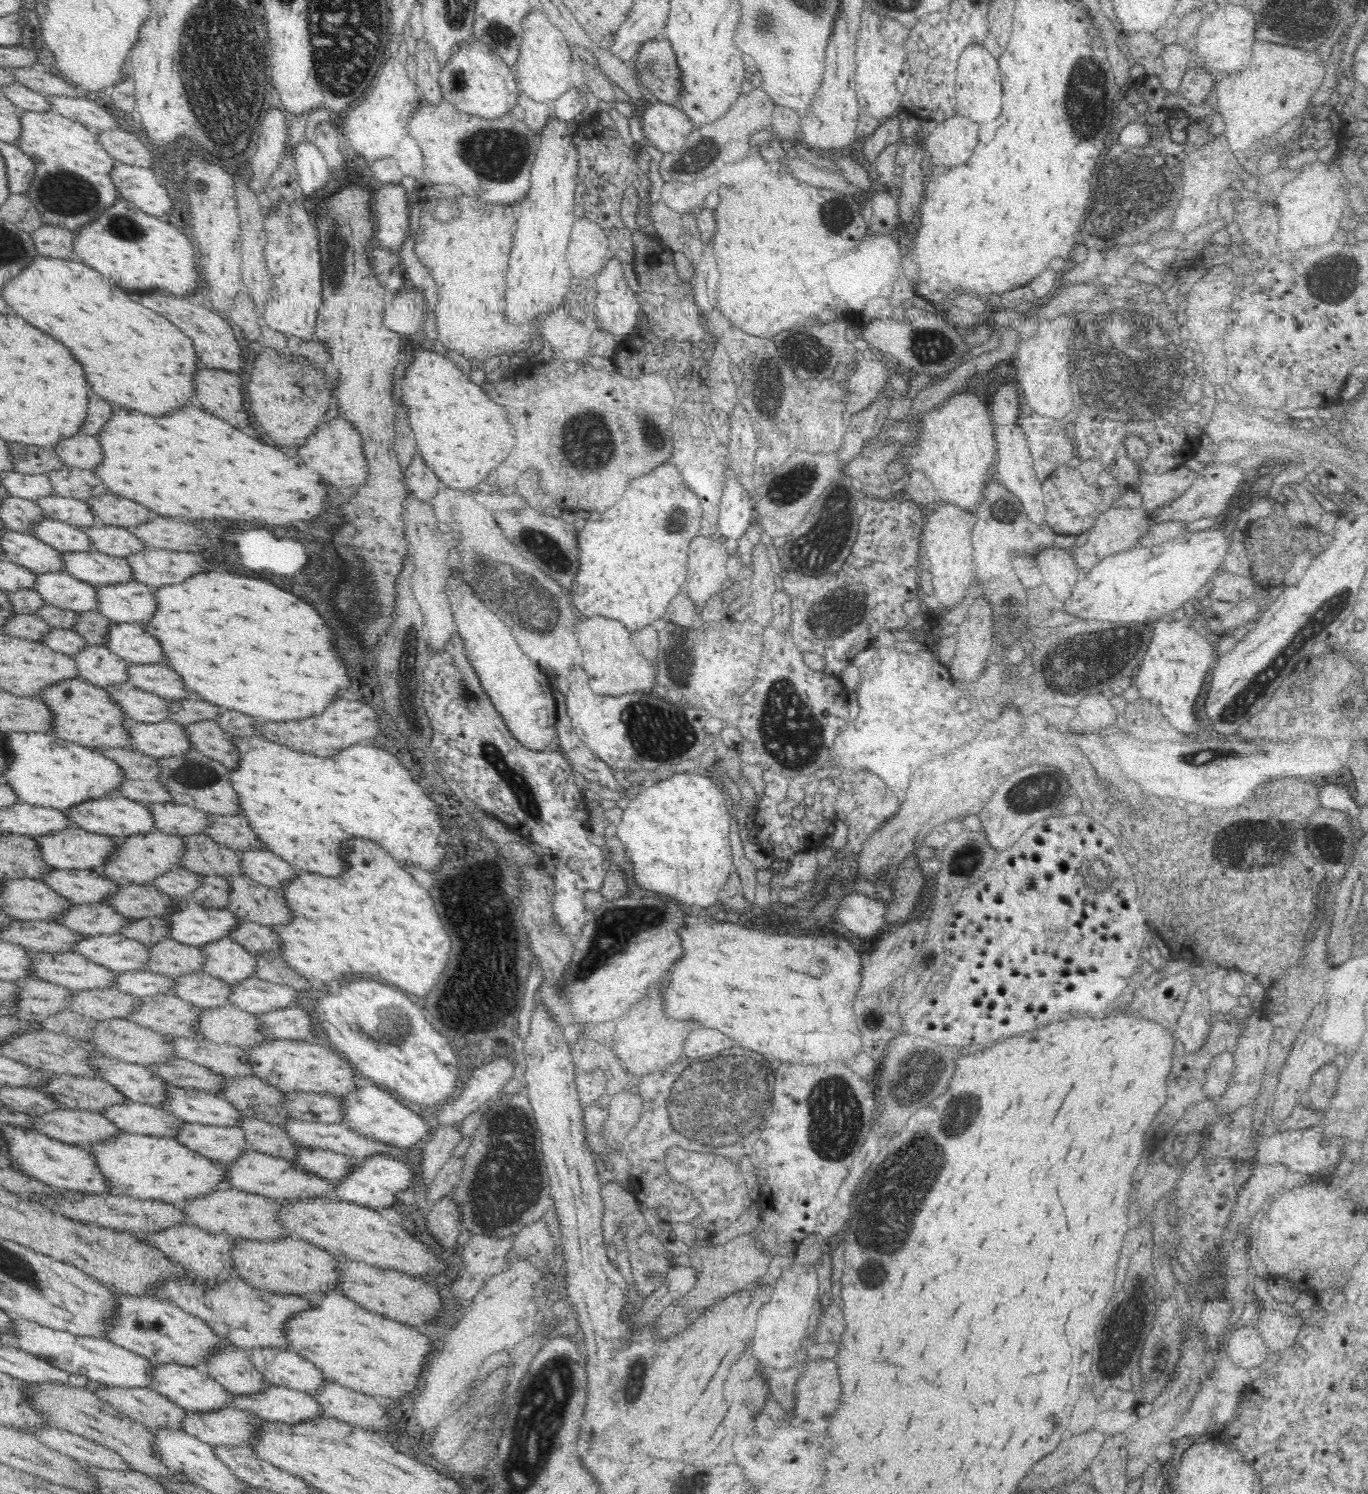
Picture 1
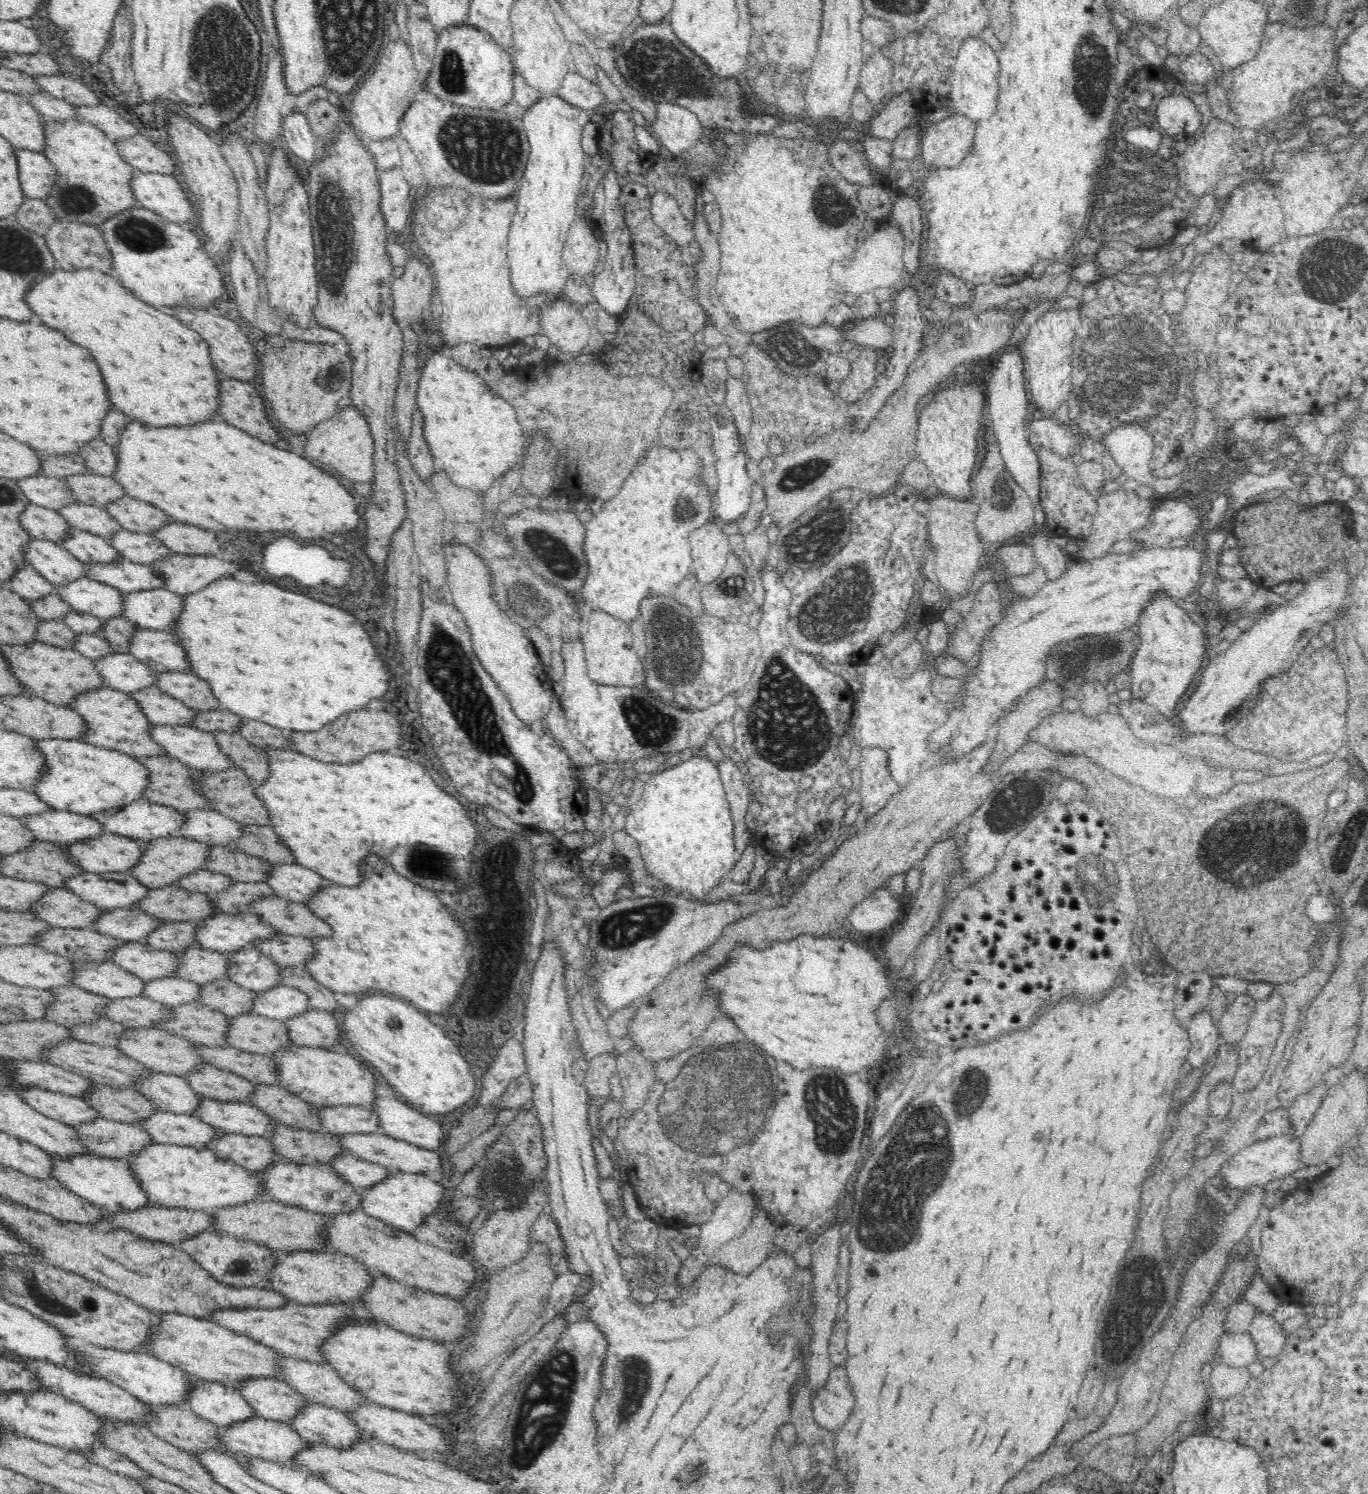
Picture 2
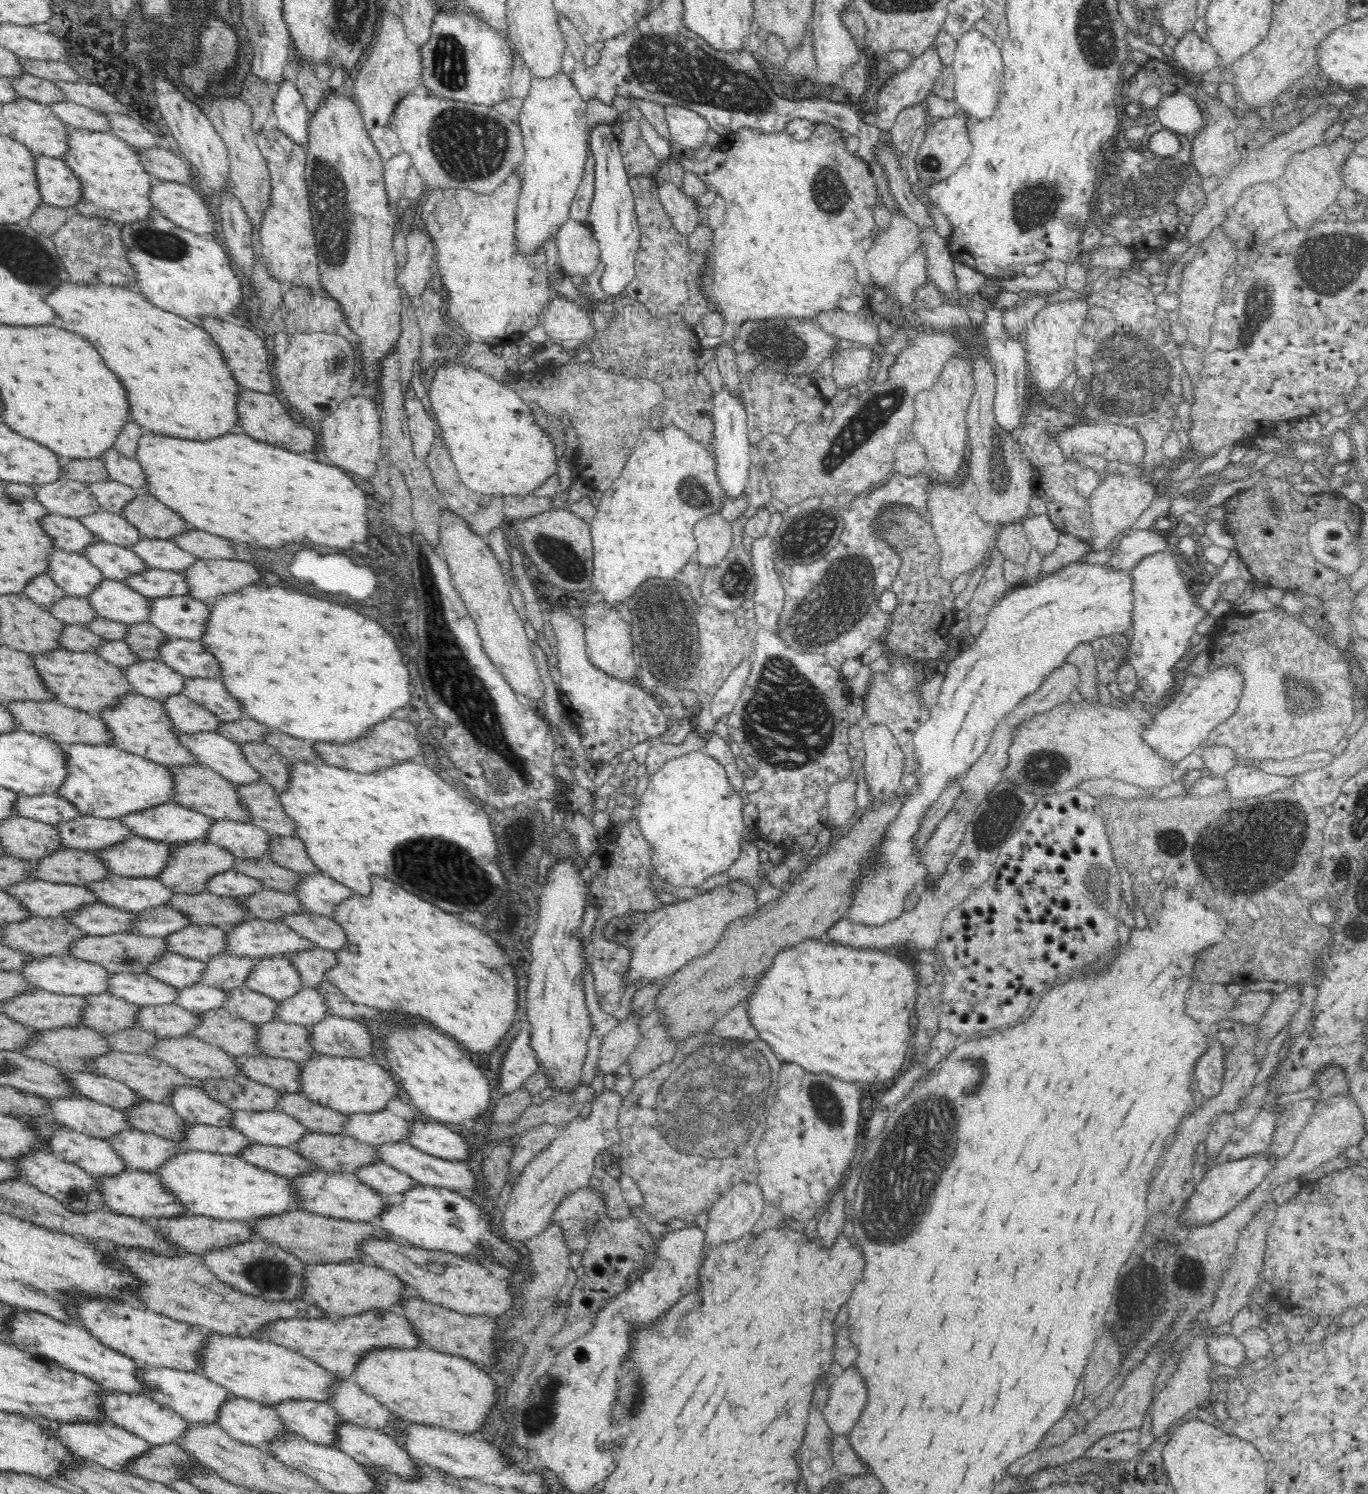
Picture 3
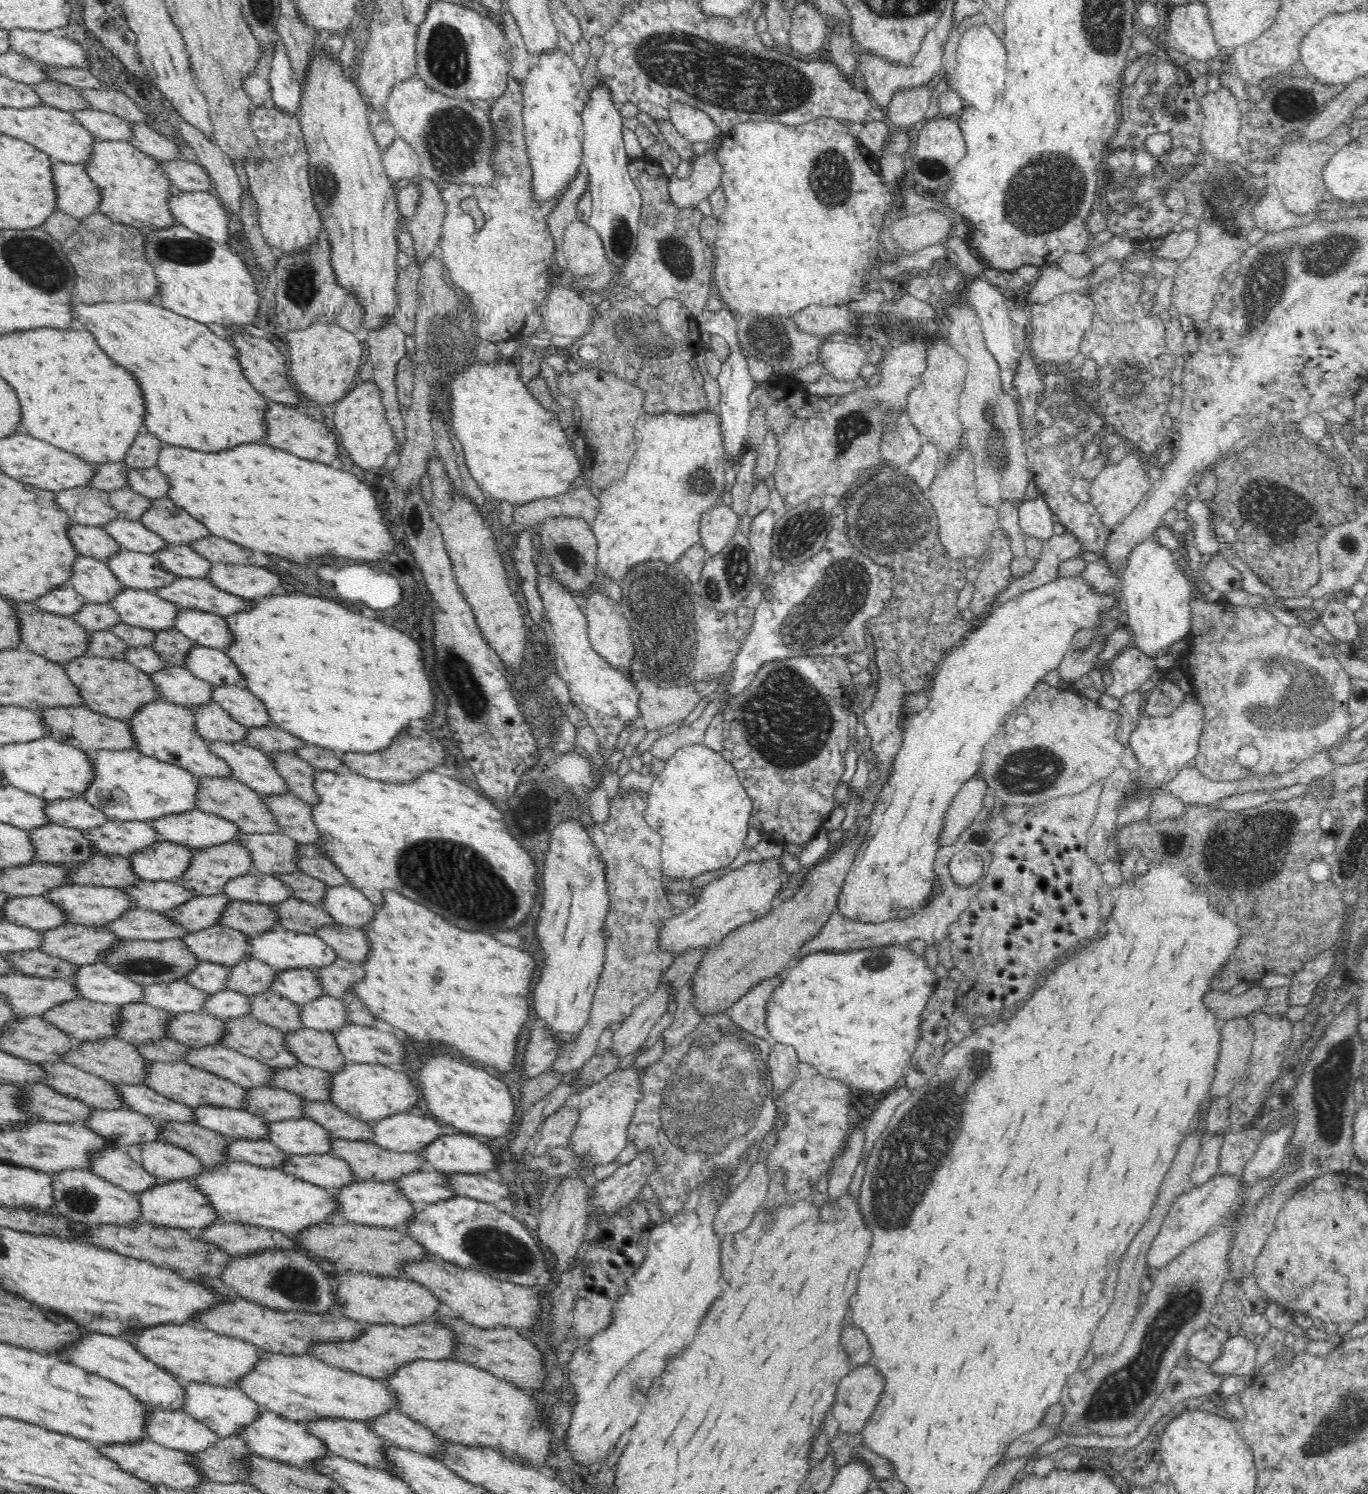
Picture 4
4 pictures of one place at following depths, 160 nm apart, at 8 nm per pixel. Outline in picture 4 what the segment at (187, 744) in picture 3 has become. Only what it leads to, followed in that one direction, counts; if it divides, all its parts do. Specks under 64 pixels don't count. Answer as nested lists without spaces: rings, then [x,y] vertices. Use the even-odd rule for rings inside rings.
[[[207,740],[208,749],[226,761],[232,769],[232,777],[259,794],[284,794],[286,781],[278,775],[272,759],[260,749],[242,742]]]

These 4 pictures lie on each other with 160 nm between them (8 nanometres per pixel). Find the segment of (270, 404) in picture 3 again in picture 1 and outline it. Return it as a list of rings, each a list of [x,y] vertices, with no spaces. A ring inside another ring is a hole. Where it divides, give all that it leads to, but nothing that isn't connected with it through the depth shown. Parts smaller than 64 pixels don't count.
[[[198,368],[194,372],[194,400],[200,400],[202,408],[232,426],[248,426],[246,402],[242,401],[240,373]]]

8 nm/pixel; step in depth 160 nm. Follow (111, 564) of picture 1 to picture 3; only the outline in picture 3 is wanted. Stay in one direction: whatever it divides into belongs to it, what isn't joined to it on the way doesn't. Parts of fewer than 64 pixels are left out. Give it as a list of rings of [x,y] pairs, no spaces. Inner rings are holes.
[[[147,568],[130,574],[122,582],[142,596],[156,598],[158,596],[180,596],[188,595],[186,579],[182,572],[166,571],[154,568]]]

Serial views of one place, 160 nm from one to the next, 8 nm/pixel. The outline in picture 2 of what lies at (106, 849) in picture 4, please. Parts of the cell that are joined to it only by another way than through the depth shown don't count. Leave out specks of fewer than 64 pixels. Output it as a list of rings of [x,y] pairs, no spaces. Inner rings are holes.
[[[52,808],[40,814],[18,817],[38,841],[50,841],[61,846],[82,842],[105,833],[102,825],[88,815]]]

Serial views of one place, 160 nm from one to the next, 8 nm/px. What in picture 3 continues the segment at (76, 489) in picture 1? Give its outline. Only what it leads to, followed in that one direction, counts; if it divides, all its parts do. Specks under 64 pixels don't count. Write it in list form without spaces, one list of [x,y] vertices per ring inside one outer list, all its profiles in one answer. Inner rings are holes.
[[[112,479],[92,482],[86,484],[86,487],[92,493],[92,497],[98,501],[101,510],[116,514],[119,514],[120,510],[139,493],[137,489]]]

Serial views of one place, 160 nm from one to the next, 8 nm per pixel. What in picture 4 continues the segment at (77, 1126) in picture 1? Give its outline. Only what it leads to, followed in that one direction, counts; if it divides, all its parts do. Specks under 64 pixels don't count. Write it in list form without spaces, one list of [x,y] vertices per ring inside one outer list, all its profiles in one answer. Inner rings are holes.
[[[164,1140],[134,1142],[128,1144],[125,1152],[159,1180],[185,1180],[202,1170],[201,1161],[183,1148],[166,1143]]]

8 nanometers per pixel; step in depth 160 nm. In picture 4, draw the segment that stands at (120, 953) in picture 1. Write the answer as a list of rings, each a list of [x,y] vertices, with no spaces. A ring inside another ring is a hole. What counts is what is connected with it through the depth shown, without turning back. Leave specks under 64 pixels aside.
[[[199,961],[196,968],[192,968],[181,980],[191,987],[208,995],[226,989],[226,978],[230,969],[226,965]]]

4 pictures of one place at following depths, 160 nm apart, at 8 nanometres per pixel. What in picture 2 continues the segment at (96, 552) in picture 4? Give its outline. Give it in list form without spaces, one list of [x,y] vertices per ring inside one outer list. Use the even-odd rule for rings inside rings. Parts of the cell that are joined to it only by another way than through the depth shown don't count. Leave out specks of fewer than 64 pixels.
[[[29,502],[20,514],[20,523],[25,532],[34,539],[51,540],[60,545],[71,527],[56,509],[48,509]]]

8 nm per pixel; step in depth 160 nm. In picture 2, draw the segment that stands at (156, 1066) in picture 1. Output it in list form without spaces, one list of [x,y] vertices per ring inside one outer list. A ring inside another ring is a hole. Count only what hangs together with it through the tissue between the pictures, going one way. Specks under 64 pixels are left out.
[[[204,1062],[194,1070],[182,1074],[182,1078],[200,1097],[226,1102],[247,1102],[254,1085],[240,1075],[219,1069]]]

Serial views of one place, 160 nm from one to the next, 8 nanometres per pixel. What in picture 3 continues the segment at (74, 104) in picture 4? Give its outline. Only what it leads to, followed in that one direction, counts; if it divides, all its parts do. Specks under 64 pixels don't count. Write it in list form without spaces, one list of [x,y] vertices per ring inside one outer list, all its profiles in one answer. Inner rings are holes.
[[[23,72],[20,76],[12,76],[10,85],[17,96],[46,105],[66,99],[64,92],[55,85],[55,82],[30,73]]]

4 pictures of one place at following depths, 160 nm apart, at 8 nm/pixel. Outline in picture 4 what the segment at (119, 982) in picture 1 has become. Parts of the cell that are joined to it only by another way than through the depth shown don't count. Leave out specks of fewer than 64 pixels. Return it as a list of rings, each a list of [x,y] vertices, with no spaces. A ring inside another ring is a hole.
[[[226,988],[206,997],[203,1012],[223,1021],[245,1017],[250,1013],[249,998],[235,990]]]

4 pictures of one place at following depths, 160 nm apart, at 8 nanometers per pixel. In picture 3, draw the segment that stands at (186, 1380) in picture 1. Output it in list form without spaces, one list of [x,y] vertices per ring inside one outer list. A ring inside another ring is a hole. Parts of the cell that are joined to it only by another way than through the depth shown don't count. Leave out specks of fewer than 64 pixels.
[[[229,1396],[218,1408],[217,1424],[234,1439],[264,1450],[266,1442],[278,1438],[278,1434],[286,1431],[277,1413],[260,1402],[248,1398]]]

